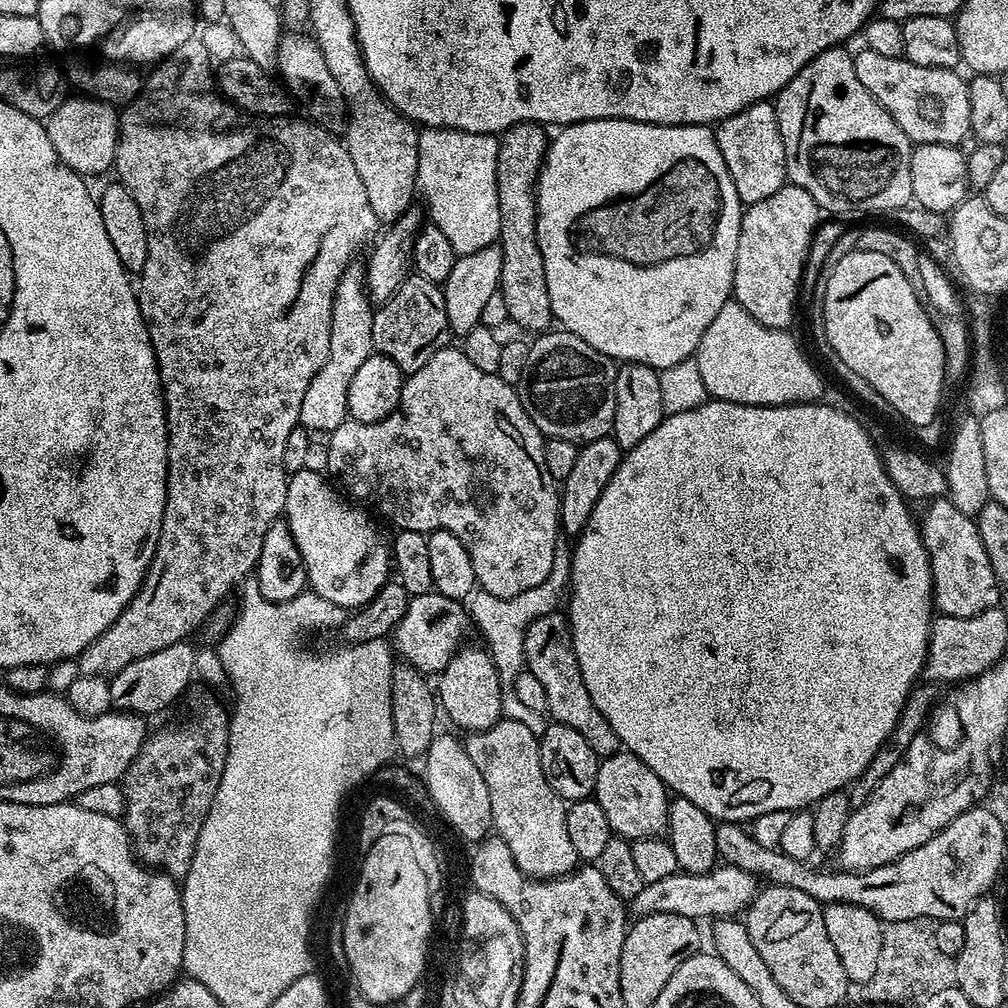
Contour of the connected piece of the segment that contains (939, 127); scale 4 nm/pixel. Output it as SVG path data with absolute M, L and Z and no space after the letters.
M861 47L853 55L854 70L858 73L858 82L870 90L870 94L882 107L888 111L890 118L902 126L908 139L916 144L955 144L961 143L960 139L971 133L970 126L970 96L965 77L959 76L959 71L951 68L927 68L914 66L914 62L904 59L903 56L887 56L878 54L874 50Z

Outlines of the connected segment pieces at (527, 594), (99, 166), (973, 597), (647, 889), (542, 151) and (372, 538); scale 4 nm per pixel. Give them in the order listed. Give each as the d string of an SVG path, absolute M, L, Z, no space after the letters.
M560 534L554 544L554 559L544 583L538 583L533 589L524 590L514 598L498 598L488 591L478 588L472 592L466 604L471 621L479 628L486 642L485 647L499 671L502 714L507 720L522 722L529 727L530 733L540 737L545 732L548 720L544 712L532 710L519 701L515 691L515 678L525 669L525 634L529 623L543 614L557 611L563 603L571 581L572 544L569 537Z
M76 94L73 100L61 99L60 105L47 117L46 127L50 143L58 150L58 158L78 175L91 178L113 167L116 147L120 141L120 116L111 103L87 94Z
M946 498L931 501L920 524L920 537L930 557L932 571L932 598L935 607L945 616L966 618L976 616L987 608L1001 603L1002 589L990 570L986 546L982 546L980 531L975 519L962 514Z
M733 864L717 866L700 876L679 871L670 874L670 878L650 882L638 890L638 894L630 901L630 912L636 918L650 914L682 914L697 922L703 921L703 916L736 918L752 903L757 891L757 877Z
M515 124L502 133L497 160L498 209L501 228L498 247L502 254L502 274L498 289L508 316L531 334L543 334L553 327L550 294L546 290L546 266L536 233L536 179L548 152L550 136L541 125Z
M309 466L289 475L283 515L287 519L290 534L294 534L302 571L308 576L307 587L328 602L334 602L339 608L357 610L371 602L382 590L382 586L389 583L390 573L393 571L390 540L376 529L375 522L371 520L373 517L363 507L345 499L323 475L320 477L314 468Z

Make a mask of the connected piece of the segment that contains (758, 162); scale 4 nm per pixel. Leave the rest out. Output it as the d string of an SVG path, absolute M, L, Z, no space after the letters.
M761 102L746 106L746 110L738 110L738 114L721 120L714 131L718 150L722 150L722 162L726 162L726 170L730 170L730 182L734 182L734 190L738 190L741 205L762 202L762 198L770 198L770 194L784 187L788 180L786 150L775 103Z

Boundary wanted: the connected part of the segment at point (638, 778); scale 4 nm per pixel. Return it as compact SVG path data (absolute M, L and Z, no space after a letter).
M627 750L603 757L598 766L598 782L594 798L606 813L613 833L631 842L638 838L660 836L668 827L670 793L664 784L638 757Z

